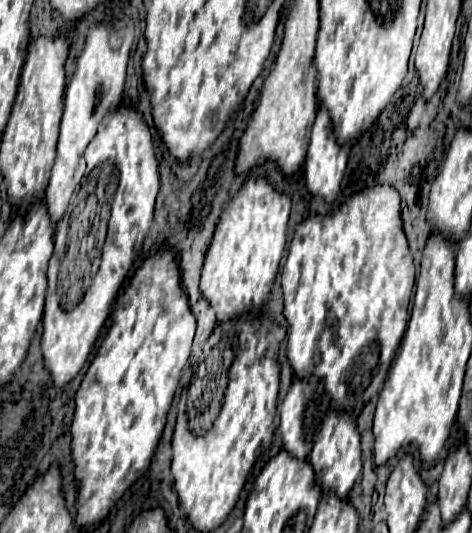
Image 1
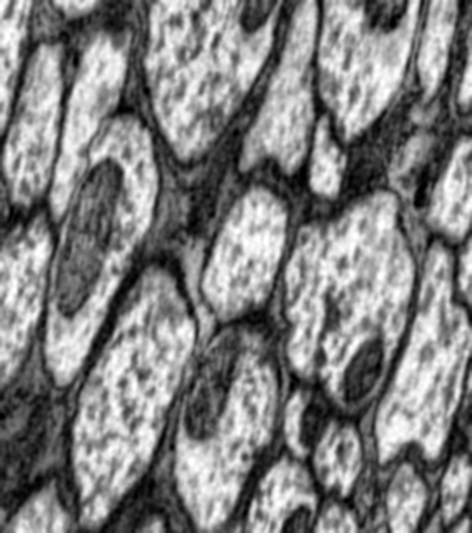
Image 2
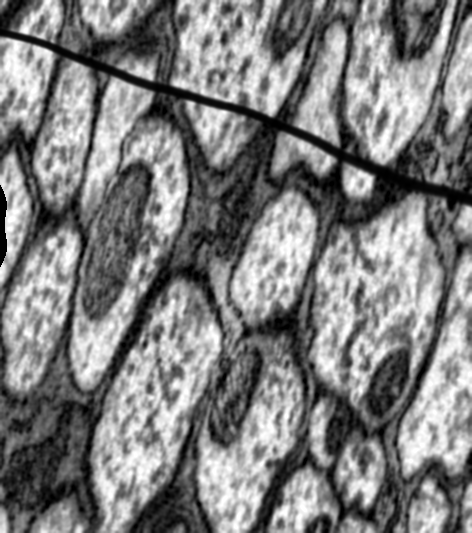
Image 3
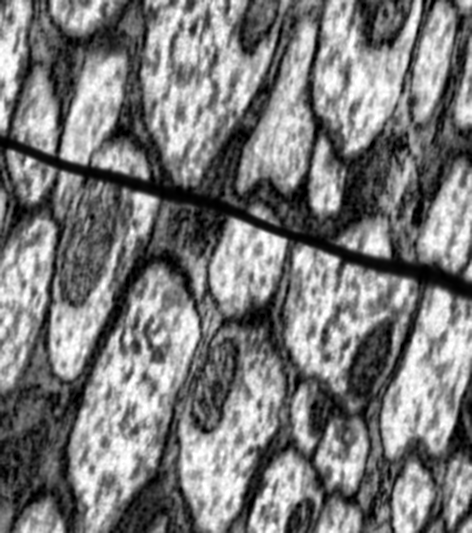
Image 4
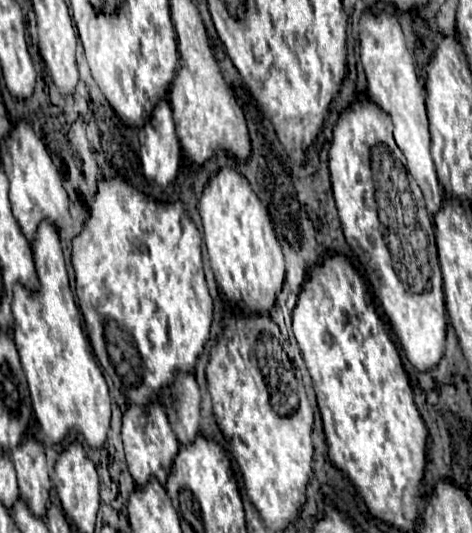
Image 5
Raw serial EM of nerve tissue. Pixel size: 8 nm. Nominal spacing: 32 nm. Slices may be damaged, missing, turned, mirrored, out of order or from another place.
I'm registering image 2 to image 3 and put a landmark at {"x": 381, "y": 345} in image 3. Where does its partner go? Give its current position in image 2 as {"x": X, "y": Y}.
{"x": 356, "y": 337}

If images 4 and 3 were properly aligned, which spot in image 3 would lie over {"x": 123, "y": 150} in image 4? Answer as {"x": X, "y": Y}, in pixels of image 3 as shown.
{"x": 159, "y": 134}

